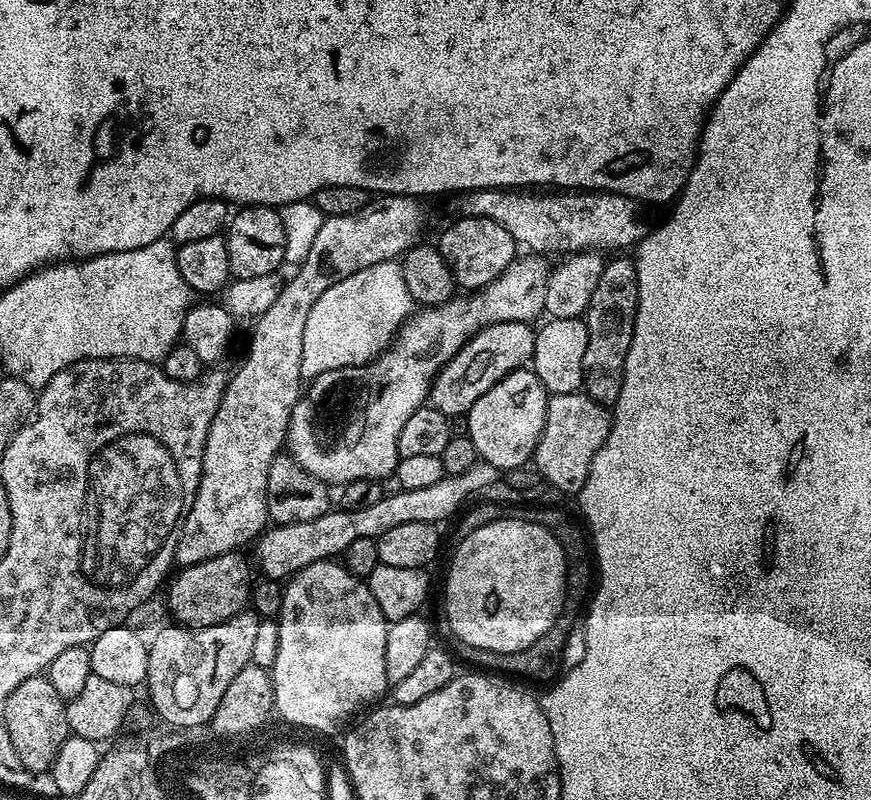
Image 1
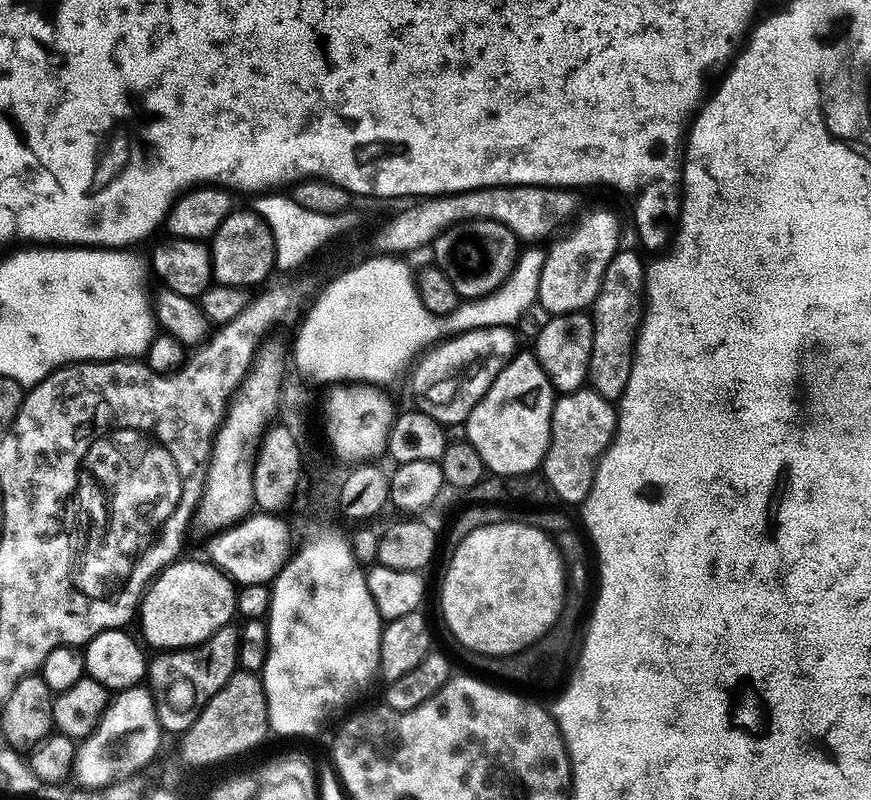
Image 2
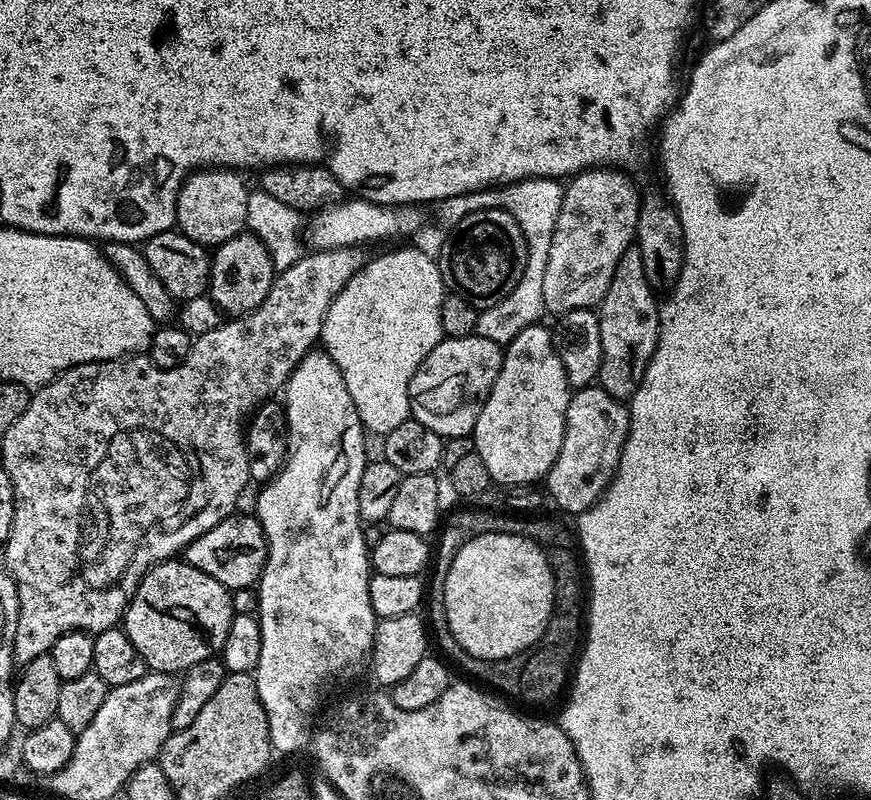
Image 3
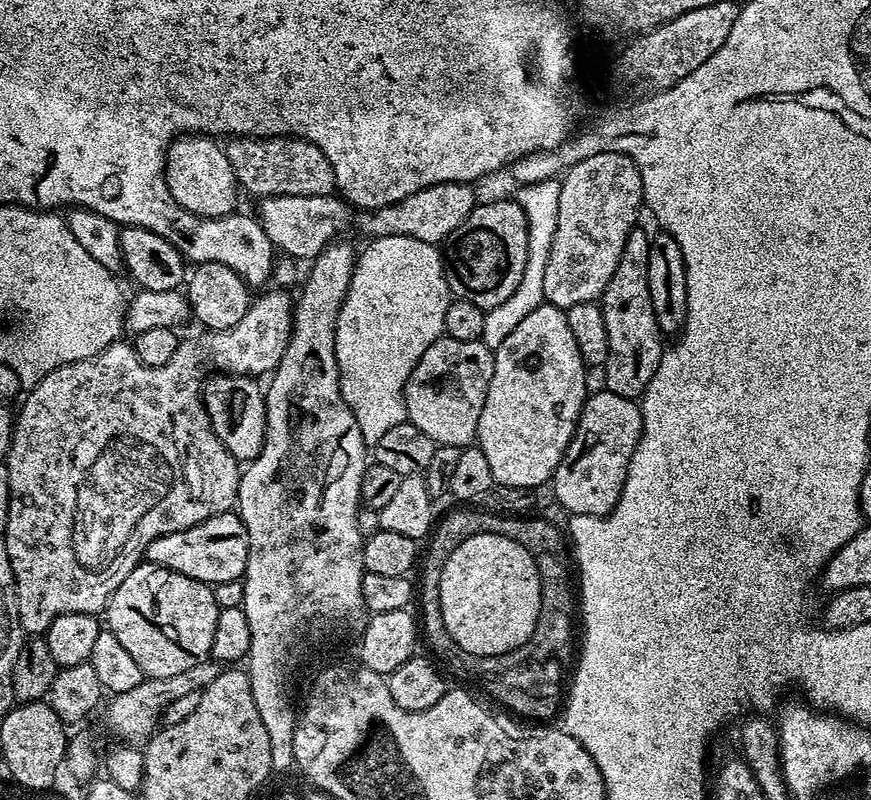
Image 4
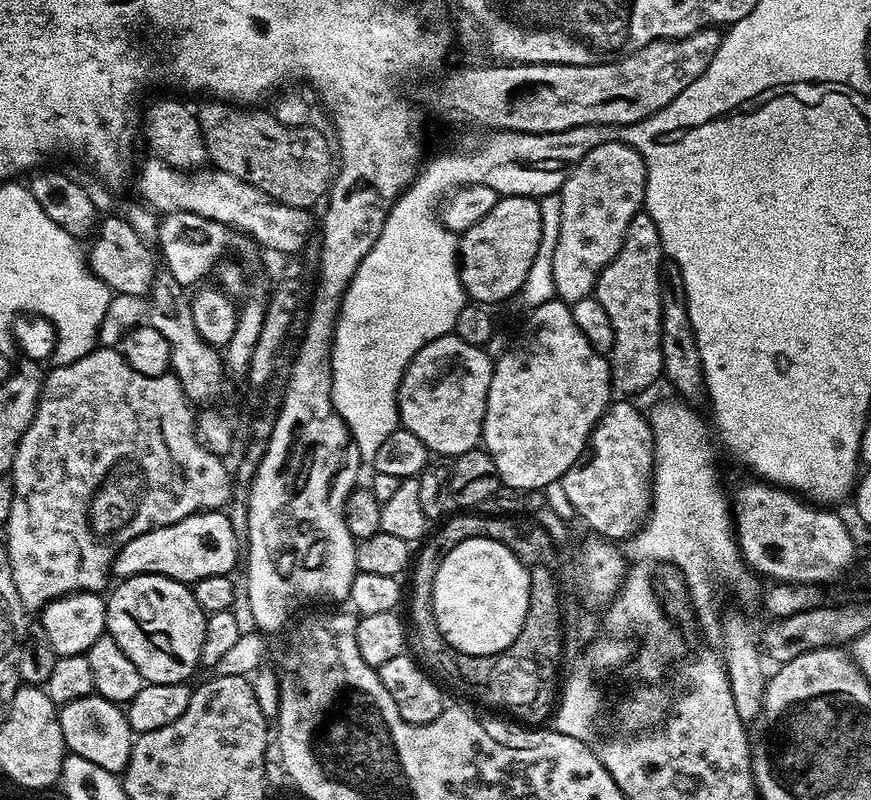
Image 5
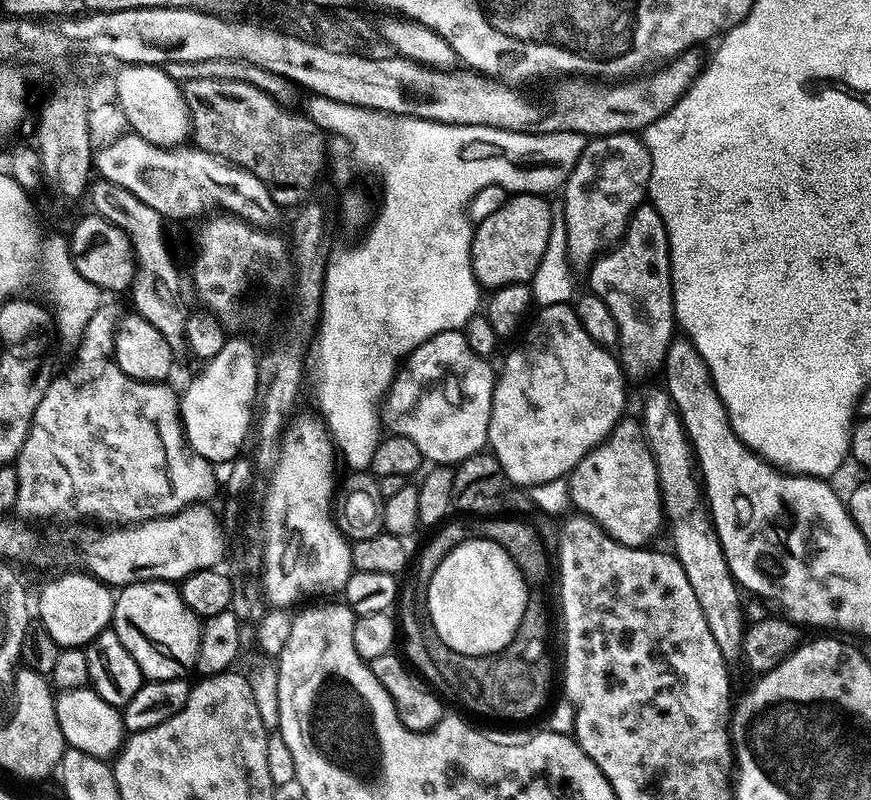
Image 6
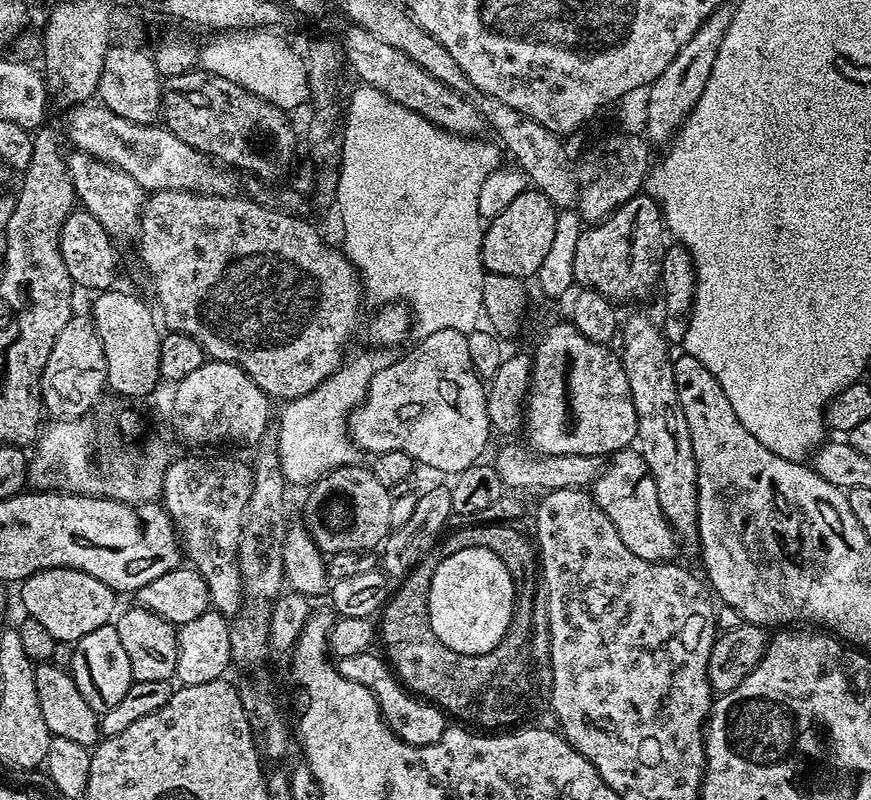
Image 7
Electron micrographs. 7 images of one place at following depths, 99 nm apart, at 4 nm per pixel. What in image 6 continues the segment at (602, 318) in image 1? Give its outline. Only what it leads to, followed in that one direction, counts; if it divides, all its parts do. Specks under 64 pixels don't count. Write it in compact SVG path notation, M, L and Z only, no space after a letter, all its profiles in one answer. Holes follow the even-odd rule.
M645 202L632 212L628 220L628 228L618 243L607 252L592 261L588 272L587 291L591 295L602 298L606 302L610 314L614 314L614 322L618 322L618 359L627 375L644 376L663 365L668 347L671 346L678 332L676 311L672 301L672 271L670 270L670 254L668 253L668 235L666 226L658 214L658 210L650 202Z

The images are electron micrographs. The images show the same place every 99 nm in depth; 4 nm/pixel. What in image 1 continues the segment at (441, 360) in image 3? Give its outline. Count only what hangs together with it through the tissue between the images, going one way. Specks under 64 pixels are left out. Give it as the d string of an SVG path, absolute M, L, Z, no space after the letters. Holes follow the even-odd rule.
M528 322L491 324L476 333L462 346L460 353L440 369L432 381L432 389L428 391L431 407L450 418L467 414L474 402L478 402L478 398L486 394L486 390L490 390L515 368L523 368L531 361L535 341L536 332Z

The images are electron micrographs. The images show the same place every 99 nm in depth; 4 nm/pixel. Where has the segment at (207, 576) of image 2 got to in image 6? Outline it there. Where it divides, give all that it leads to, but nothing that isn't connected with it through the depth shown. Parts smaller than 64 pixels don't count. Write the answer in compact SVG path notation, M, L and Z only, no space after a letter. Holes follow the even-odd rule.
M147 580L123 585L112 601L111 631L116 632L122 646L130 650L130 658L138 662L138 670L144 675L145 681L178 680L187 677L187 672L191 673L196 663L196 645L200 643L201 627L201 617L195 616L182 602L177 585L166 580Z

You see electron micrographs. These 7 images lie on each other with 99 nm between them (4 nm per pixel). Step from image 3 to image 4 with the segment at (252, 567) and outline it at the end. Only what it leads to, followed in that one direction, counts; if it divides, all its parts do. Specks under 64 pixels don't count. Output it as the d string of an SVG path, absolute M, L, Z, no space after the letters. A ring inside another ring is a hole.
M235 511L206 518L181 532L166 534L148 544L146 560L163 568L186 574L198 582L215 586L243 577L248 561L248 531Z

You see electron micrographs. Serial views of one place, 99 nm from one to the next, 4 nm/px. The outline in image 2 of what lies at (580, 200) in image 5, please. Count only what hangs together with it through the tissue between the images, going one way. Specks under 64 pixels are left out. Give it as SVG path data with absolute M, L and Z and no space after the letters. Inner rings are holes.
M610 209L581 211L575 223L547 245L545 266L538 285L539 307L544 307L548 314L585 311L600 293L602 274L606 274L606 266L610 266L610 258L614 258L614 254L621 248L620 220Z

